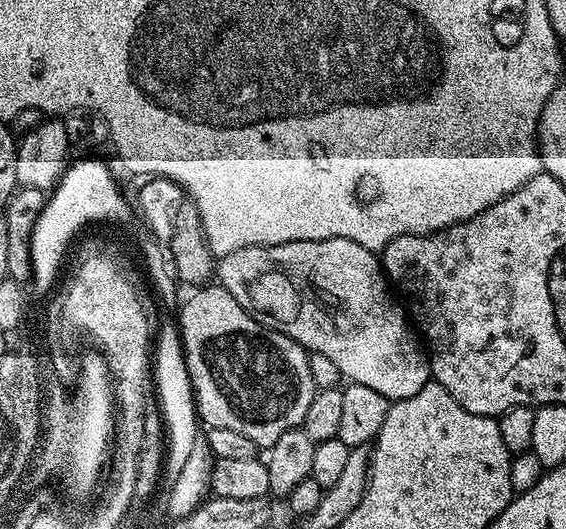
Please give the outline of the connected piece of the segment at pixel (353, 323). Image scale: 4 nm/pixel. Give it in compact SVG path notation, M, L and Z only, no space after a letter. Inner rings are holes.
M333 237L323 241L293 241L283 245L257 245L256 247L246 247L229 252L228 255L219 258L216 263L216 277L222 288L232 295L236 303L251 313L261 325L284 334L285 337L292 339L310 353L319 353L325 355L327 359L332 359L332 363L336 363L336 367L347 382L364 383L364 387L372 387L372 391L380 391L380 395L395 402L400 399L408 399L408 395L416 395L416 391L420 391L420 387L424 387L431 380L432 374L427 350L420 344L403 306L396 300L395 294L392 292L391 282L382 268L379 254L373 249L360 247L360 243L343 237Z

